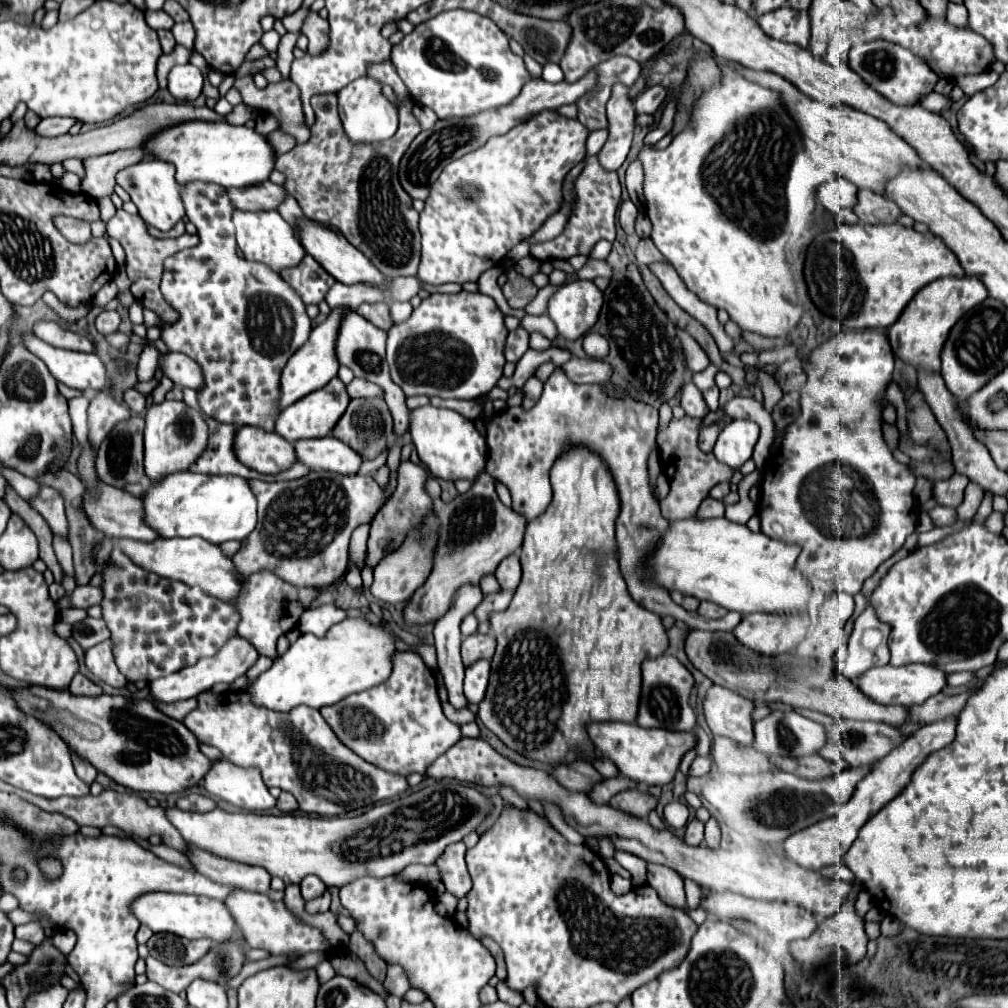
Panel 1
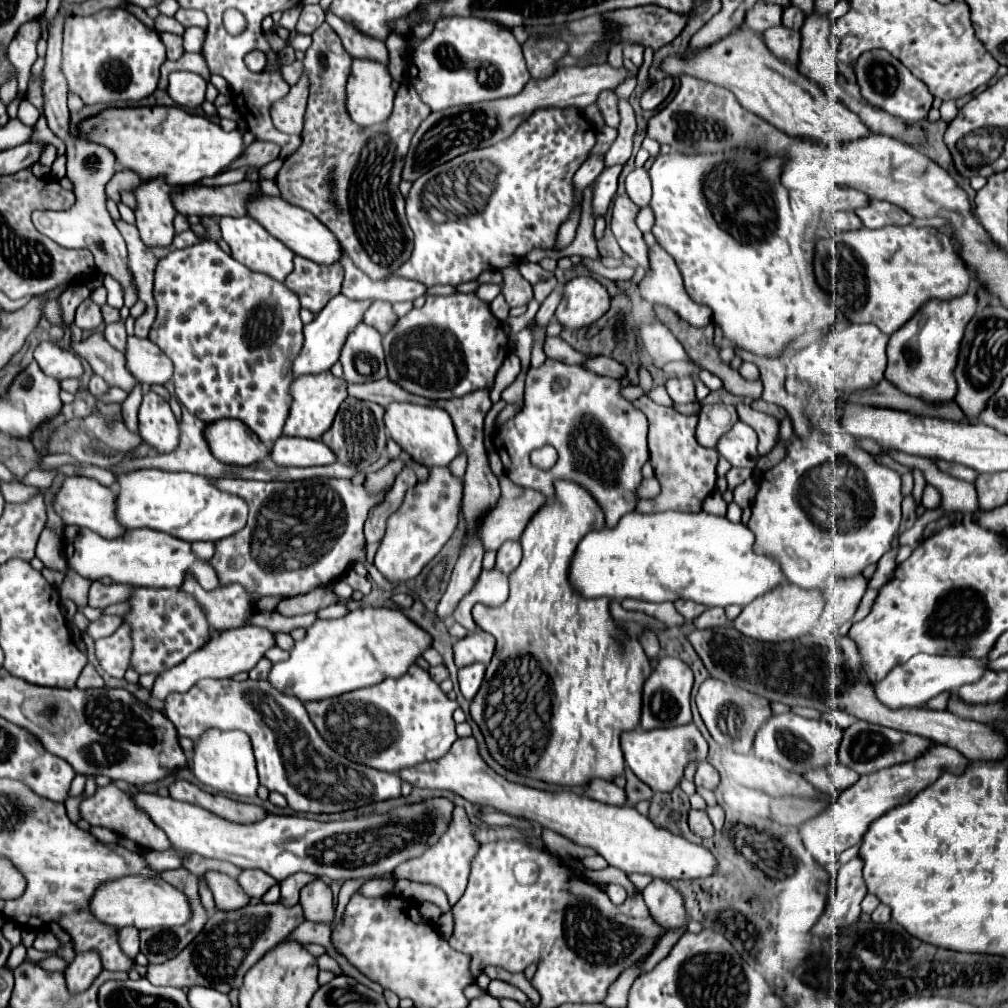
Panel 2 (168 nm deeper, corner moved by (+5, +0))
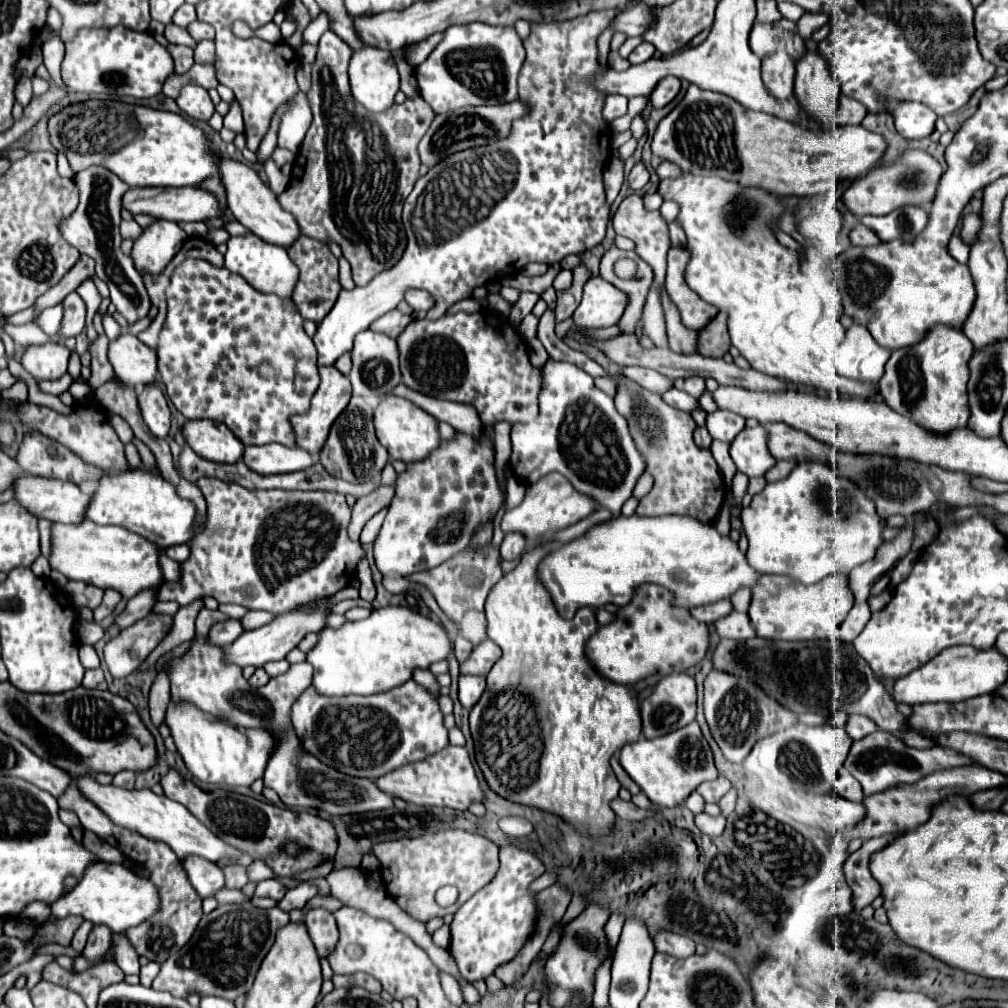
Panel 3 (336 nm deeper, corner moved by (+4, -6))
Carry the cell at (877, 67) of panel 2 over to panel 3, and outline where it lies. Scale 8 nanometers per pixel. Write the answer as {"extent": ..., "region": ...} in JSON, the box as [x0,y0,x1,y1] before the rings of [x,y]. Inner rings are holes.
{"extent":[891,101,937,139],"region":[[[897,101],[891,105],[895,127],[905,139],[925,139],[935,131],[937,115],[923,103]]]}

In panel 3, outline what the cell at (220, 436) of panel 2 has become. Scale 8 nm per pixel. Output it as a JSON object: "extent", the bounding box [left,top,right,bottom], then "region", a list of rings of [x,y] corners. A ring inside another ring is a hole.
{"extent":[181,421,243,463],"region":[[[185,421],[181,435],[203,459],[215,463],[237,463],[243,457],[243,443],[219,421]]]}

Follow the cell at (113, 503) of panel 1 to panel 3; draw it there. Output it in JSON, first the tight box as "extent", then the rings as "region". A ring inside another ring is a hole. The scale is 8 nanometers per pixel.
{"extent":[11,477,91,523],"region":[[[19,477],[11,483],[13,499],[23,505],[29,513],[35,513],[35,517],[45,517],[51,523],[79,523],[85,519],[85,509],[91,501],[89,495],[83,495],[75,483],[59,481],[59,479],[45,479],[45,477]]]}

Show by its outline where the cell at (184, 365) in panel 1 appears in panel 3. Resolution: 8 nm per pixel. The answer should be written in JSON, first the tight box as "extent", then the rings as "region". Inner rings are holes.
{"extent":[107,333,157,387],"region":[[[121,333],[109,343],[107,357],[115,369],[115,375],[129,387],[149,385],[155,381],[157,353],[141,343],[135,335]]]}

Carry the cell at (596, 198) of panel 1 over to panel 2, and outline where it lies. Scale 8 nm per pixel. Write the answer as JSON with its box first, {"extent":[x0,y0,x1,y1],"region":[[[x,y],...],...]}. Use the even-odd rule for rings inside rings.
{"extent":[592,165,622,217],"region":[[[614,165],[614,167],[606,167],[602,169],[602,173],[594,179],[592,183],[592,215],[596,217],[606,217],[608,213],[608,205],[610,199],[614,197],[616,189],[618,189],[618,175],[622,171],[622,165]]]}

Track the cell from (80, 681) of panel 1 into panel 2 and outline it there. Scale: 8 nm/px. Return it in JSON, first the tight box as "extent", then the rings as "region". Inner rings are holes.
{"extent":[76,665,104,689],"region":[[[86,665],[76,681],[78,689],[92,689],[92,687],[104,687],[102,677],[96,673],[96,669],[92,665]]]}

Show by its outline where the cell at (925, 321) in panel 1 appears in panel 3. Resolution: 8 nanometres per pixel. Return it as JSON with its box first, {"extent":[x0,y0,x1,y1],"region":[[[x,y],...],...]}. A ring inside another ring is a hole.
{"extent":[879,325,973,435],"region":[[[935,325],[917,345],[891,353],[891,359],[885,365],[885,375],[879,379],[879,393],[885,405],[935,435],[965,429],[971,415],[967,399],[971,353],[973,345],[961,329]]]}

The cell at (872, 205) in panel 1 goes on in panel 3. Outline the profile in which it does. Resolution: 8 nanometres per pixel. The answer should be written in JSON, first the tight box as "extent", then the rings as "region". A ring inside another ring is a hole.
{"extent":[861,205,929,241],"region":[[[913,205],[895,209],[893,213],[883,217],[871,217],[871,215],[861,217],[861,223],[871,231],[875,231],[883,241],[893,241],[893,239],[913,241],[927,227],[927,221],[929,213]]]}

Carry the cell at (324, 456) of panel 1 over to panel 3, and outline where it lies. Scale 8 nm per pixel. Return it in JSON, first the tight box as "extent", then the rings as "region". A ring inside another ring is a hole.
{"extent":[243,443,313,475],"region":[[[271,443],[263,447],[245,447],[243,463],[255,473],[275,475],[275,473],[291,473],[291,471],[311,467],[313,455],[297,447],[289,449],[289,447]]]}

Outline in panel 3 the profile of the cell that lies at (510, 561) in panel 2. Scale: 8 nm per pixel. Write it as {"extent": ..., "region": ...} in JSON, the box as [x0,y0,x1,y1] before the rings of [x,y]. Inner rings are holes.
{"extent":[501,533,525,559],"region":[[[505,533],[503,543],[501,543],[501,557],[503,559],[515,559],[521,555],[521,551],[525,549],[525,537],[523,533]]]}

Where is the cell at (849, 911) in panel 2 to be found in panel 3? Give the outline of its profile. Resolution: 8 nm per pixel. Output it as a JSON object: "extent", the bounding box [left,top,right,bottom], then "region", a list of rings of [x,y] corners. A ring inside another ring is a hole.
{"extent":[845,835,897,911],"region":[[[889,835],[889,837],[873,837],[863,841],[863,845],[849,855],[849,859],[845,861],[845,879],[853,889],[853,901],[855,901],[855,911],[861,911],[863,907],[871,905],[875,897],[879,897],[881,893],[881,885],[873,879],[871,871],[869,871],[869,859],[873,853],[877,853],[879,849],[883,849],[885,845],[889,845],[897,835]]]}

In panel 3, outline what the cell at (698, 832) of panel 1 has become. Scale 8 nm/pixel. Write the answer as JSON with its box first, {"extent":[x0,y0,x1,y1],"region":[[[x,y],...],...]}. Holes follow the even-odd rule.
{"extent":[695,813,725,835],"region":[[[699,813],[699,815],[695,815],[695,823],[697,823],[699,831],[705,835],[721,835],[725,829],[725,817],[723,815],[713,817],[707,813]]]}

